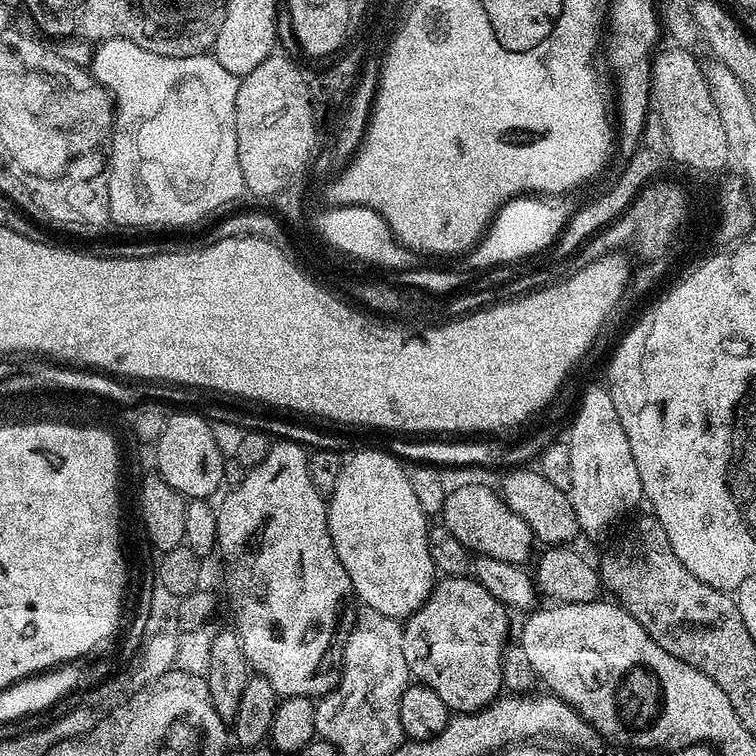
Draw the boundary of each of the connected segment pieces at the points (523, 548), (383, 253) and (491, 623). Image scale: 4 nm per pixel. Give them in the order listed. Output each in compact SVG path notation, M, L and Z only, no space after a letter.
M464 484L461 488L456 489L453 487L445 498L442 524L453 532L454 537L458 538L458 542L467 548L469 553L476 556L489 556L490 558L498 558L502 562L524 566L527 565L528 555L530 555L529 560L533 555L534 537L530 526L525 520L518 518L518 514L514 514L514 510L510 510L510 506L506 506L503 496L495 487L487 488L484 484Z
M341 204L328 206L328 209L316 220L315 235L327 237L331 249L353 256L353 261L373 264L385 270L393 268L397 274L403 274L417 267L417 253L396 239L390 226L372 208L363 208L361 204Z
M471 575L444 576L436 587L432 589L432 593L429 594L428 600L424 605L413 616L403 621L402 650L406 653L406 666L411 679L430 686L430 690L434 690L434 694L438 694L438 698L442 698L442 702L446 702L448 711L452 714L477 712L495 704L504 688L504 650L510 640L510 637L508 637L508 615L510 615L510 612L505 604L498 598L494 598L494 594L490 594L490 590L486 590L486 586L479 584Z

